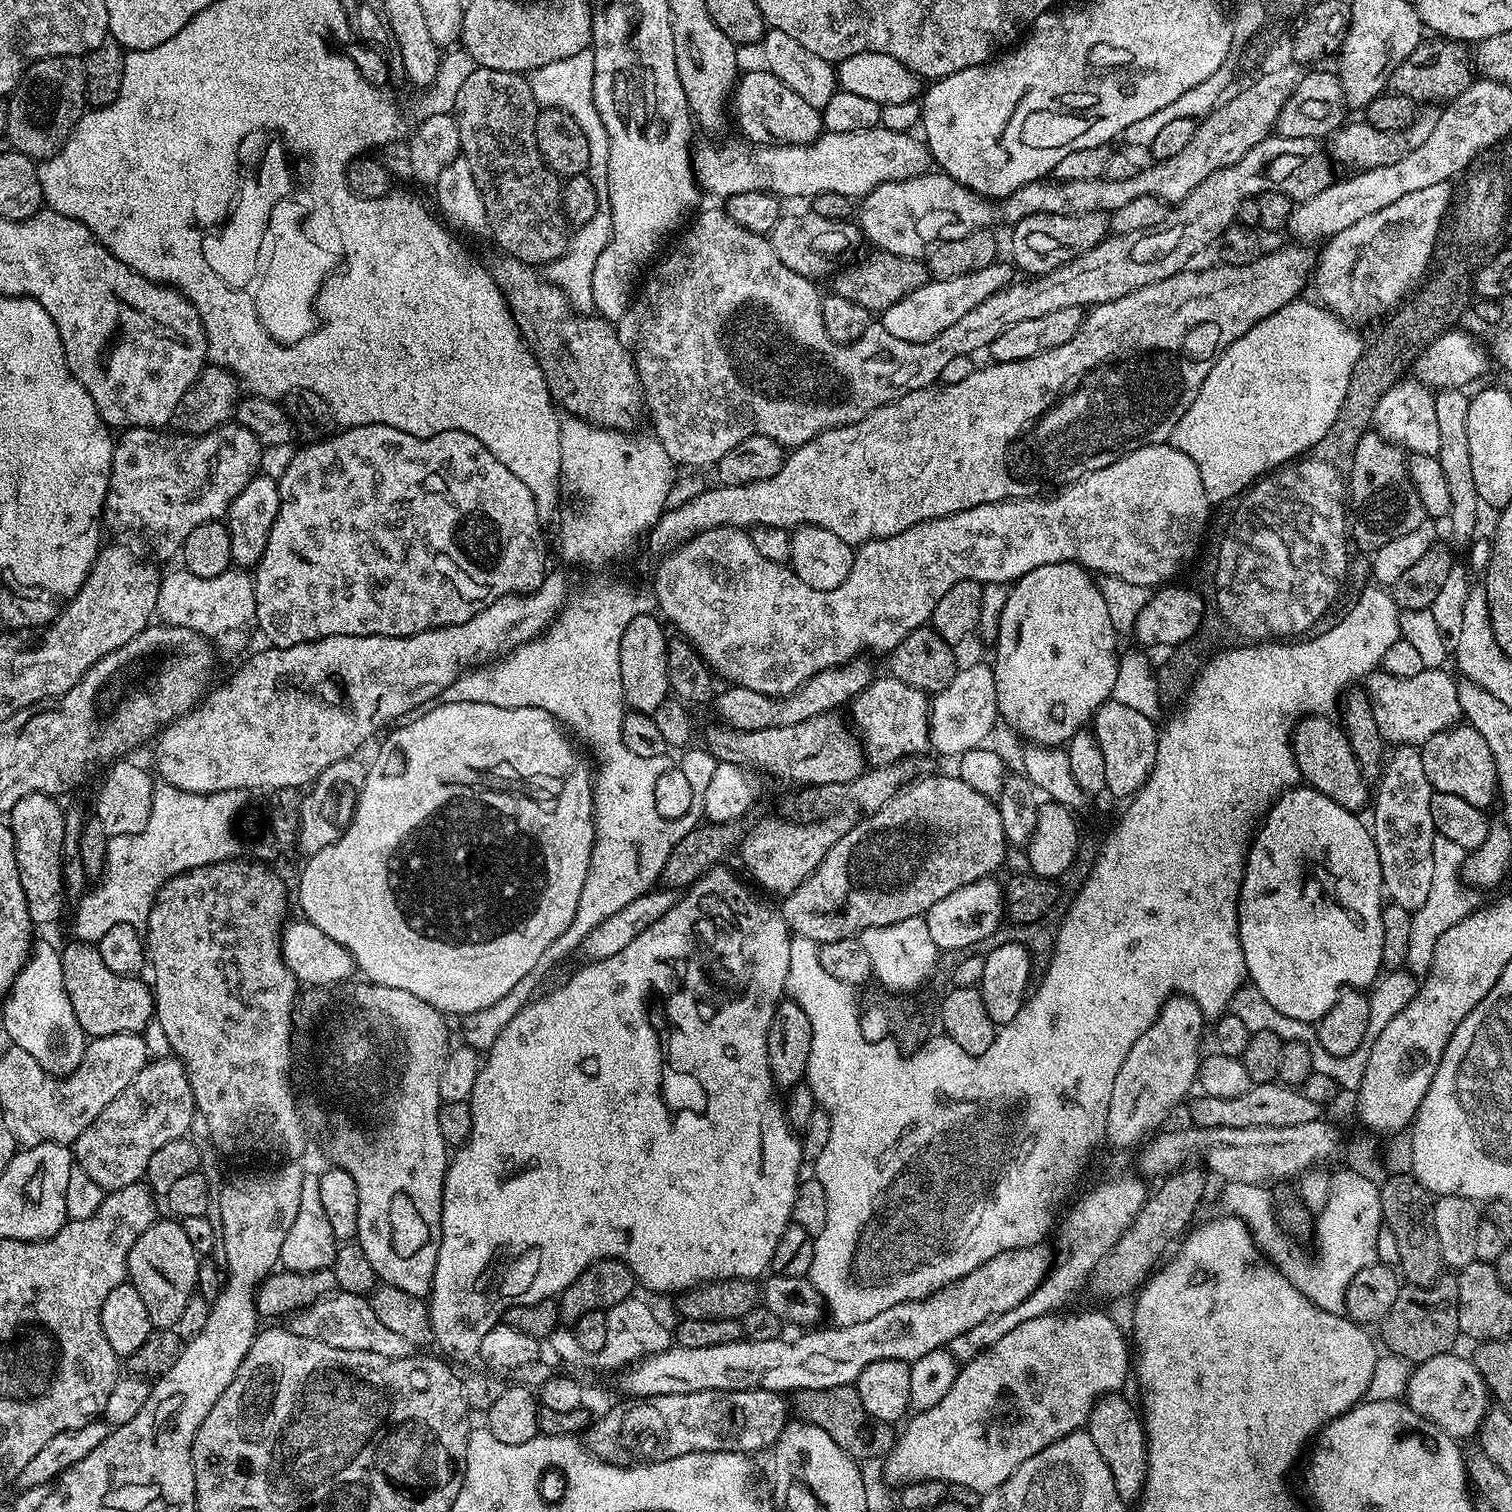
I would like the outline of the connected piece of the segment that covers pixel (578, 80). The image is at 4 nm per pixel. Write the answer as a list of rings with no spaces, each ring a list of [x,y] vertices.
[[[589,47],[578,54],[574,54],[570,58],[562,58],[558,62],[550,62],[546,66],[538,66],[538,70],[527,73],[526,79],[530,90],[534,94],[537,105],[540,108],[557,108],[566,114],[570,114],[570,118],[574,118],[574,122],[578,122],[578,127],[582,129],[582,134],[586,137],[586,143],[590,146],[590,162],[588,163],[586,175],[590,178],[590,182],[600,199],[596,203],[596,213],[594,214],[594,218],[590,218],[590,222],[579,225],[571,233],[567,250],[557,260],[547,265],[546,268],[546,279],[561,288],[564,292],[564,297],[572,305],[573,309],[588,310],[592,308],[594,262],[598,262],[598,254],[602,254],[602,250],[606,250],[608,240],[612,237],[612,207],[610,206],[610,198],[608,197],[610,138],[606,138],[606,126],[602,126],[602,114],[598,114],[598,106],[594,106],[594,54],[592,53],[592,49]]]

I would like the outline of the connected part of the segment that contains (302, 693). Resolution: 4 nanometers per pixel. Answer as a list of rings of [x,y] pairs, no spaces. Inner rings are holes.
[[[552,570],[536,591],[498,598],[498,602],[486,606],[486,610],[474,614],[474,618],[464,624],[431,628],[413,636],[331,636],[298,646],[265,647],[265,652],[254,653],[226,684],[213,687],[195,708],[173,720],[159,733],[155,741],[155,771],[158,776],[160,771],[167,787],[183,792],[207,794],[235,788],[303,789],[318,779],[326,766],[355,757],[359,753],[356,751],[383,724],[391,725],[435,701],[465,669],[483,666],[519,644],[544,635],[569,596],[563,574]]]

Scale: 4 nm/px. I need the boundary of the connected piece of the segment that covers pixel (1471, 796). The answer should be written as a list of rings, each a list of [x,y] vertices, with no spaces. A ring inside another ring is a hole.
[[[1461,722],[1445,732],[1434,734],[1419,749],[1422,765],[1433,789],[1442,794],[1454,794],[1470,802],[1470,806],[1478,806],[1485,810],[1491,809],[1492,795],[1498,792],[1496,782],[1496,763],[1494,754],[1490,754],[1490,746],[1486,746],[1486,738],[1478,734],[1466,722]]]

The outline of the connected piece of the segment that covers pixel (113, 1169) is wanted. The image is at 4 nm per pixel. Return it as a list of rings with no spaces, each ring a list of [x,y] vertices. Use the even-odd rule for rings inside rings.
[[[175,1058],[153,1059],[145,1064],[138,1078],[82,1130],[74,1145],[75,1163],[86,1170],[105,1193],[139,1184],[145,1179],[152,1155],[166,1146],[166,1142],[185,1139],[192,1128],[192,1119],[197,1116],[184,1063]]]

